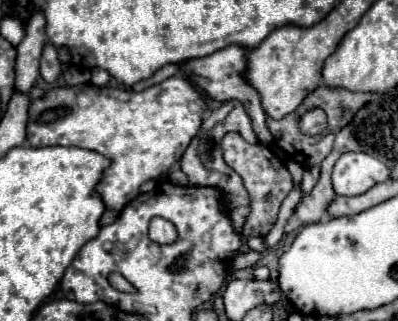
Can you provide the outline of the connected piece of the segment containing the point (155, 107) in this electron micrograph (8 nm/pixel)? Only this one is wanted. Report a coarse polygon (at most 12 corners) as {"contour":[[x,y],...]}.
{"contour":[[171,76],[143,92],[49,88],[27,142],[111,160],[121,212],[199,132],[207,106]]}

